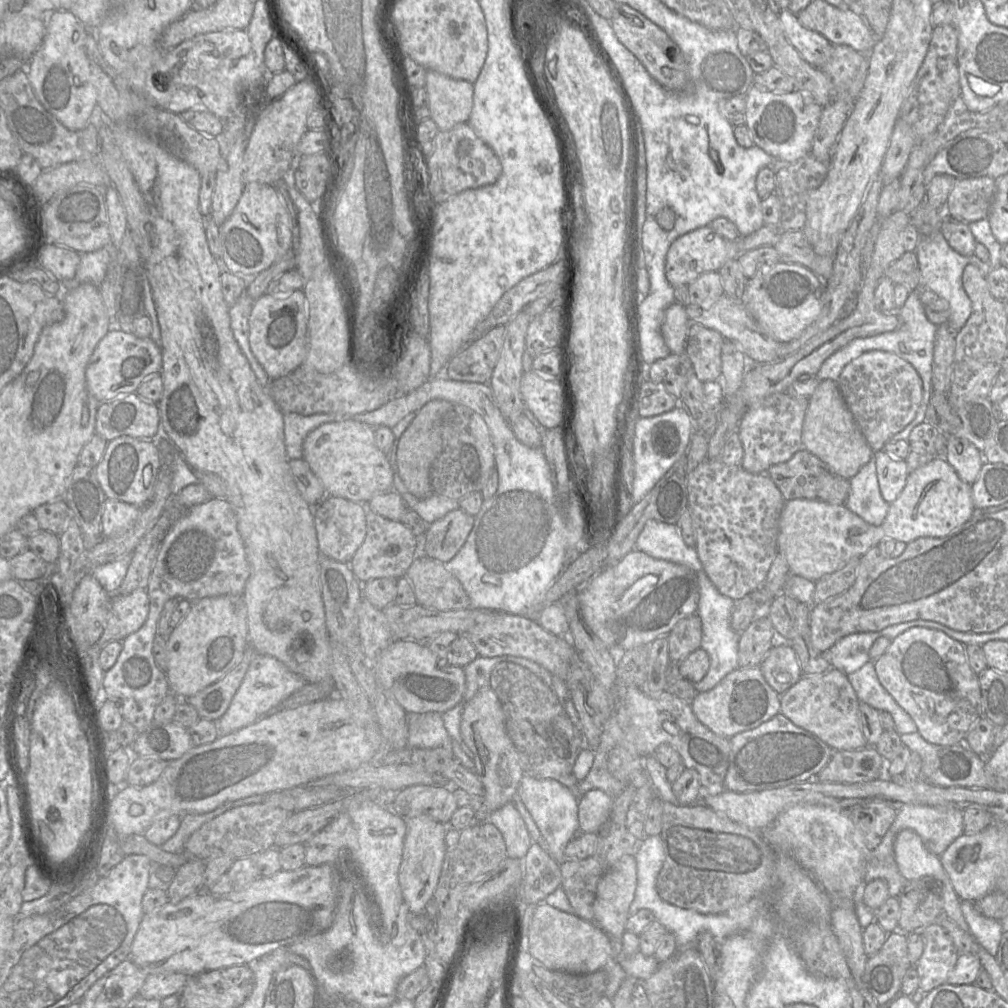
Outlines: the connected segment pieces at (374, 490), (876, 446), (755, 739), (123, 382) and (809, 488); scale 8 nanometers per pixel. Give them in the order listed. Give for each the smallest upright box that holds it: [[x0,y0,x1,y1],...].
[[303,420,393,504],[837,350,922,452],[721,713,834,793],[85,329,162,403],[767,449,830,501]]

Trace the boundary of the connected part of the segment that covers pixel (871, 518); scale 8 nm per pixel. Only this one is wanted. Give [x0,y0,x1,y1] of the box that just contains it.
[844,455,890,525]

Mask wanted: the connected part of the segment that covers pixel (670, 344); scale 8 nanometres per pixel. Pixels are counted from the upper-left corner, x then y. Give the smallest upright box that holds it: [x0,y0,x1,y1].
[660,302,690,354]

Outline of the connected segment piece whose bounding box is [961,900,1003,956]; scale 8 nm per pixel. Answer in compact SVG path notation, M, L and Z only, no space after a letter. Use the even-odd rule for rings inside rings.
M961 901L963 916L973 938L992 956L996 956L1002 938L1001 921L987 918L972 901Z

